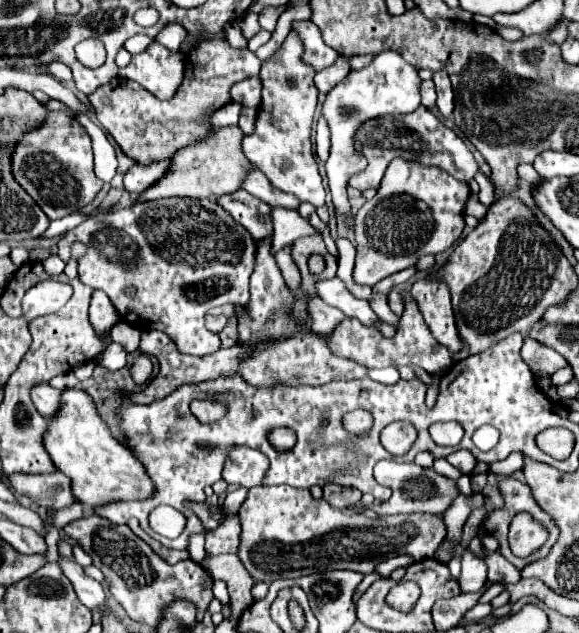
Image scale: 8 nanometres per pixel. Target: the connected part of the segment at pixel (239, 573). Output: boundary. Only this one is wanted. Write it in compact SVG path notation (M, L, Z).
M207 554L201 564L203 568L207 568L207 572L213 578L227 582L231 590L233 616L241 616L243 610L251 604L251 588L255 580L243 568L243 564L239 562L239 556L237 554L219 554L219 556Z

